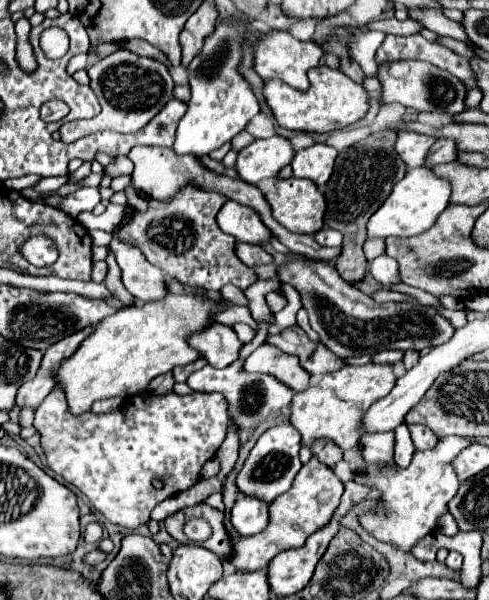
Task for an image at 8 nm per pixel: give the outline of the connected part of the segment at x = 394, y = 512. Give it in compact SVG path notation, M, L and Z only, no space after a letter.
M445 436L439 440L435 448L426 451L416 450L409 468L379 468L375 466L375 474L357 474L355 482L367 484L381 492L383 506L377 514L361 516L361 524L375 538L397 546L399 550L411 550L419 538L431 534L437 528L437 518L447 512L447 502L457 494L459 480L451 466L455 456L473 444L471 438L463 436Z

